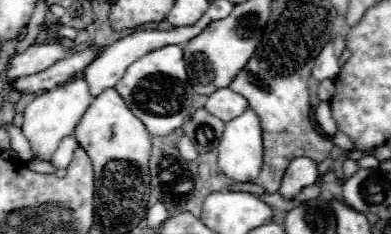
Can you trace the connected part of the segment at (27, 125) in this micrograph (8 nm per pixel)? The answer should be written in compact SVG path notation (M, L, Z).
M75 77L75 79L59 85L57 89L39 93L27 105L27 109L23 113L23 127L21 127L23 133L25 133L25 137L29 139L29 143L33 147L33 155L49 161L51 155L55 153L59 141L65 135L73 135L79 119L83 117L83 113L91 105L91 101L93 101L93 95L89 93L89 85L87 85L85 77Z

